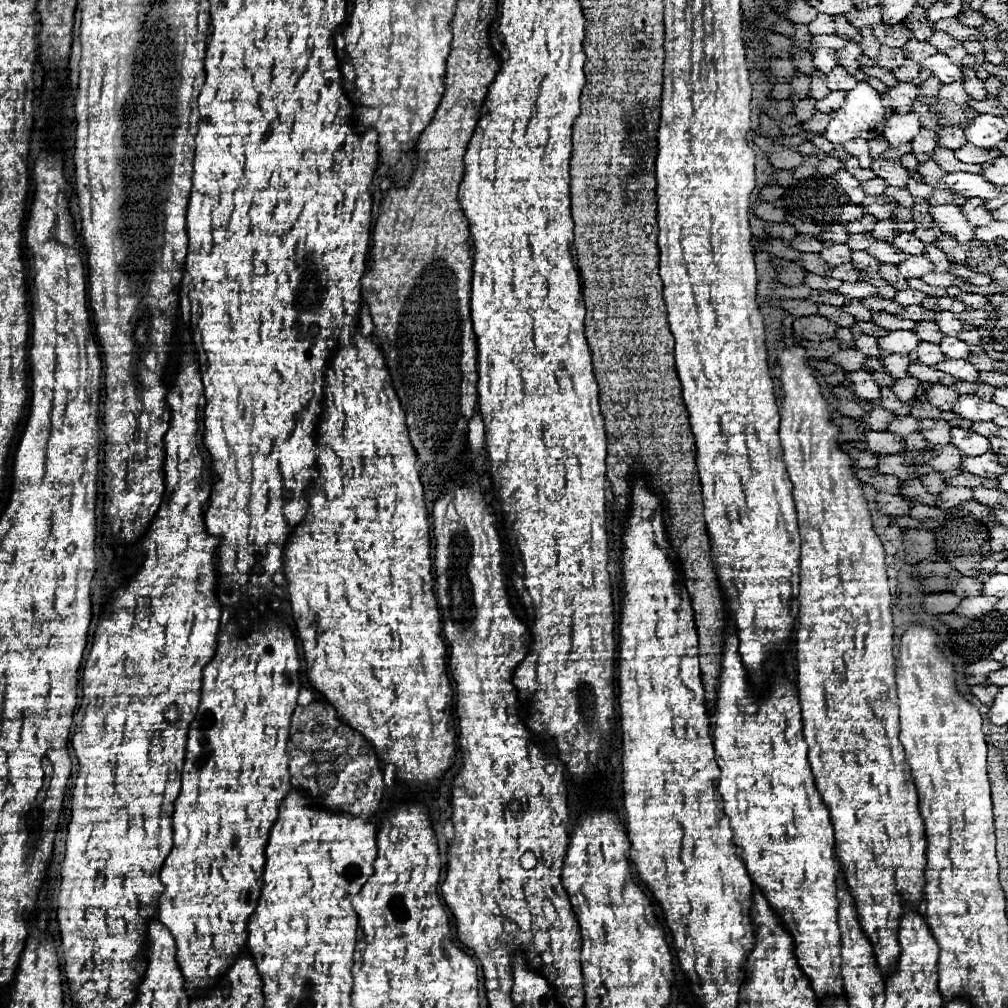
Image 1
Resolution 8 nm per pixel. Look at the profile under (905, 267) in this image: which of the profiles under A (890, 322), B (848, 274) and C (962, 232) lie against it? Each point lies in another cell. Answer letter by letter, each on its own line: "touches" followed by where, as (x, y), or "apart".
A: apart
B: apart
C: apart

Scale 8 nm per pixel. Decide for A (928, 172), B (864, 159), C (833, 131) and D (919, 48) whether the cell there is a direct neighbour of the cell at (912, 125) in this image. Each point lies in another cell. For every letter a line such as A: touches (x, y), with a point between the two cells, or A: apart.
A: apart
B: apart
C: touches (884, 123)
D: apart

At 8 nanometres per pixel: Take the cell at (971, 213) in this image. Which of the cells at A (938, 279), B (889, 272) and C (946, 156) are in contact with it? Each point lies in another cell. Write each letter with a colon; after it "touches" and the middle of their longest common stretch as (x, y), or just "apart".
A: apart
B: apart
C: apart

